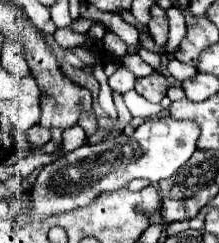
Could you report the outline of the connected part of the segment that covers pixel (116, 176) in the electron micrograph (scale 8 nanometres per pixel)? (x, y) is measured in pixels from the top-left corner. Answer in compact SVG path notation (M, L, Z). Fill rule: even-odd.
M159 116L145 120L135 134L129 138L119 134L111 140L99 144L85 144L65 156L57 158L53 164L41 168L37 180L25 190L29 210L25 216L31 220L41 220L41 216L55 216L61 212L71 212L75 208L91 204L101 192L121 190L135 178L145 178L149 182L159 182L171 178L197 150L197 138L201 130L193 120L173 120L171 116ZM75 170L77 176L73 182L65 182L63 172Z

